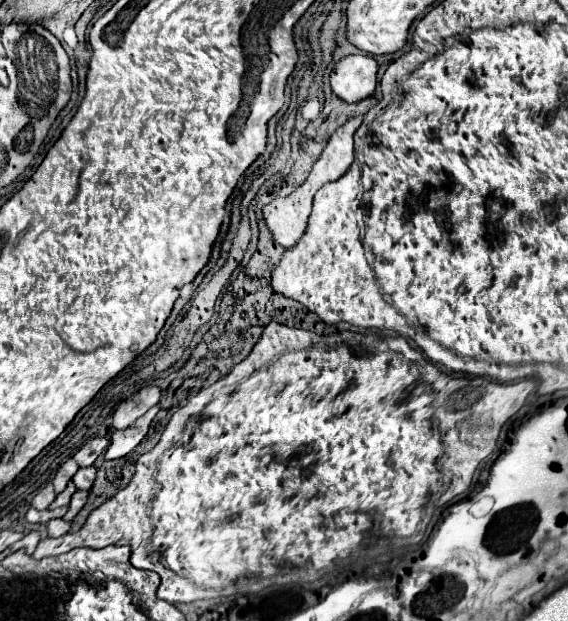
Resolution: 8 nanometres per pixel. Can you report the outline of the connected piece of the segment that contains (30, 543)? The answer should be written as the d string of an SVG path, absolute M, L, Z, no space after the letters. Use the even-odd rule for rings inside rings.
M30 532L30 534L26 534L26 536L20 540L20 548L24 548L28 554L32 554L32 552L36 550L38 542L40 542L40 534L38 534L38 532Z

